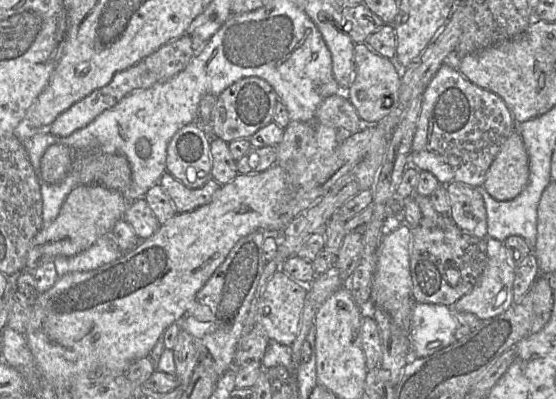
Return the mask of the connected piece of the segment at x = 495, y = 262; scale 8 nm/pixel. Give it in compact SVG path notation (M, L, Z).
M486 238L487 262L474 288L462 296L453 306L455 312L469 312L480 320L489 319L505 312L513 303L513 282L516 268L509 260L509 253L501 242L494 238Z

